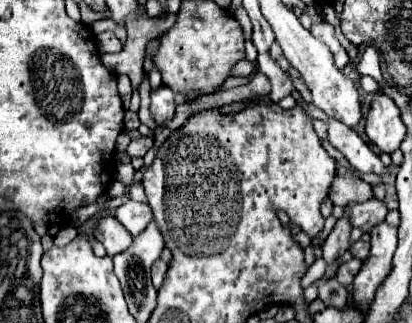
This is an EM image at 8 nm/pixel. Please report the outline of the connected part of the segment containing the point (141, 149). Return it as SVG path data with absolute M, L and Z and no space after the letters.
M139 136L139 138L131 140L131 144L127 146L127 156L129 158L143 158L151 146L153 146L151 136Z

